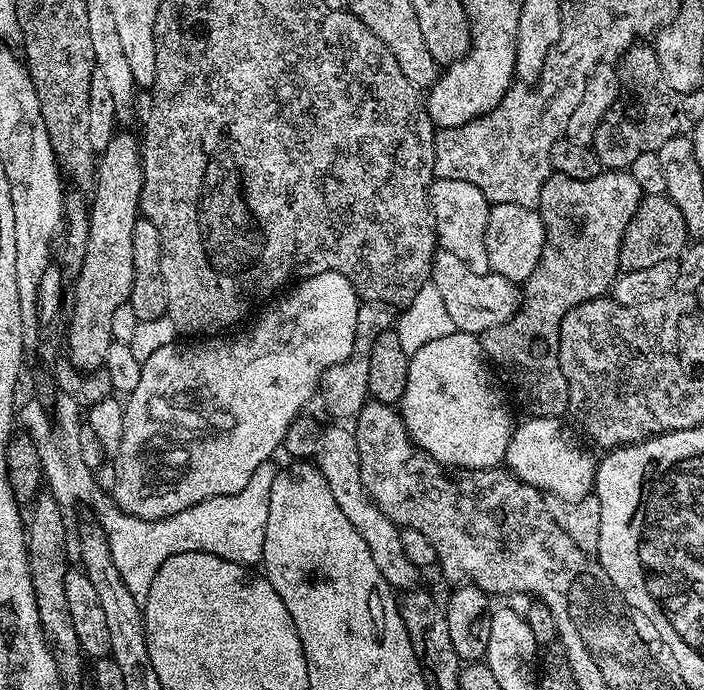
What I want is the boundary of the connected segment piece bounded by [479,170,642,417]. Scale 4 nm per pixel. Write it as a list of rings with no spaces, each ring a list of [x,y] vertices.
[[[602,170],[589,180],[553,174],[542,186],[538,205],[544,227],[542,258],[538,258],[534,274],[530,274],[530,278],[522,285],[522,299],[516,313],[506,323],[494,326],[479,337],[491,367],[510,389],[515,403],[520,403],[528,411],[525,413],[529,417],[563,417],[568,412],[568,387],[562,374],[562,366],[558,362],[562,318],[566,318],[566,314],[582,302],[609,295],[612,284],[622,271],[620,251],[624,231],[630,218],[634,218],[634,210],[638,210],[641,199],[638,182],[634,182],[631,171],[628,170]]]

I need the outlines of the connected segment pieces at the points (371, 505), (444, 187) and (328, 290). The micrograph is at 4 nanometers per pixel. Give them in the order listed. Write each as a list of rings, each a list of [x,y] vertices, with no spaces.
[[[332,422],[324,428],[324,433],[320,439],[320,449],[314,458],[314,463],[319,468],[322,478],[330,486],[330,494],[334,494],[334,499],[338,501],[338,507],[342,509],[342,514],[346,514],[347,520],[354,525],[354,530],[362,534],[366,546],[370,546],[370,558],[374,558],[378,571],[382,573],[382,578],[394,590],[412,590],[422,576],[421,569],[406,558],[400,537],[400,528],[370,498],[366,486],[362,486],[362,470],[360,469],[360,459],[358,458],[358,442],[355,431],[351,427],[340,422]]]
[[[458,178],[433,179],[428,191],[428,205],[434,218],[436,238],[443,251],[455,254],[474,274],[490,271],[486,258],[486,222],[490,201],[478,186],[462,182]]]
[[[327,272],[326,274],[303,277],[295,286],[289,287],[280,298],[281,300],[269,312],[261,314],[260,321],[249,332],[244,332],[241,336],[232,336],[229,340],[220,340],[224,338],[192,338],[184,342],[188,344],[175,342],[162,346],[160,350],[156,350],[150,358],[141,363],[142,378],[124,404],[122,446],[118,457],[118,463],[120,463],[120,497],[118,497],[118,503],[123,512],[143,520],[161,520],[170,514],[178,514],[203,500],[209,500],[215,496],[238,494],[238,490],[242,490],[242,486],[246,486],[246,482],[250,482],[254,470],[258,470],[258,466],[262,466],[265,462],[271,461],[272,455],[276,451],[278,453],[281,451],[286,438],[286,430],[290,430],[290,422],[294,422],[294,418],[301,416],[307,409],[304,407],[311,402],[315,392],[317,395],[325,372],[352,356],[354,338],[358,330],[358,310],[362,301],[357,296],[352,283],[342,274]]]

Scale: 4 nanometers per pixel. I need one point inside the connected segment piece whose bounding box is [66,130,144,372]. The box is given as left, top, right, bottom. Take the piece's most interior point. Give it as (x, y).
(104, 281)

